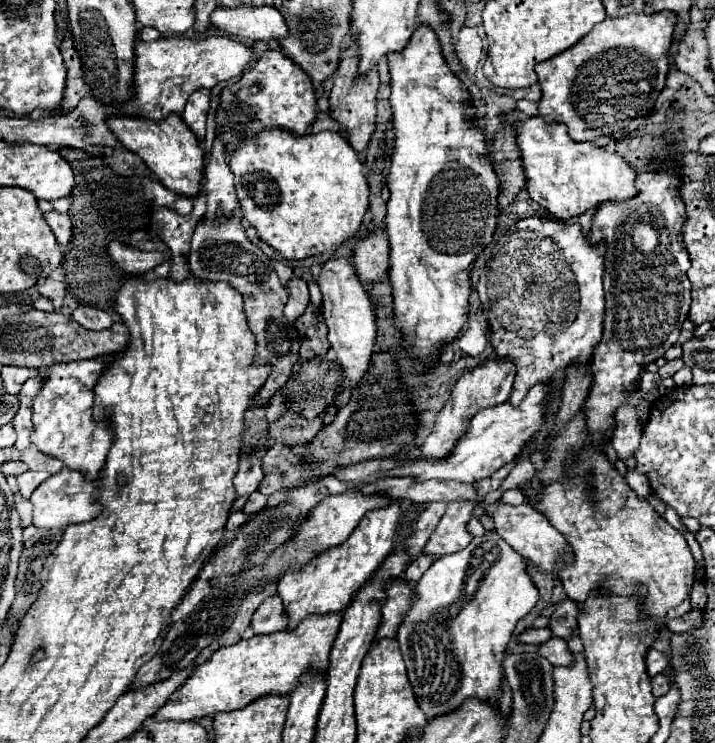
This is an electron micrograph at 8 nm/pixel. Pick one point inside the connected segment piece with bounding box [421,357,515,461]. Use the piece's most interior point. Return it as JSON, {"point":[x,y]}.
{"point":[490,384]}

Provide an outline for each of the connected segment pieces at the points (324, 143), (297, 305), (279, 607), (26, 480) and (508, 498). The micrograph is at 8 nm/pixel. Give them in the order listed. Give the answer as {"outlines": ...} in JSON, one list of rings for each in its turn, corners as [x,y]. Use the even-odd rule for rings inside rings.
{"outlines":[[[[263,129],[257,137],[241,143],[239,149],[233,151],[233,157],[229,155],[229,169],[235,175],[243,219],[257,229],[257,237],[263,243],[279,251],[285,259],[305,259],[325,251],[335,251],[345,241],[357,237],[363,229],[369,209],[369,185],[363,177],[363,163],[339,133],[323,131],[297,137],[283,129]]],[[[291,279],[287,283],[289,301],[285,305],[285,317],[289,321],[295,321],[299,315],[303,315],[303,309],[309,305],[309,289],[303,279]]],[[[273,595],[259,605],[259,609],[253,615],[251,627],[255,635],[267,635],[287,629],[287,623],[289,621],[287,621],[287,613],[283,611],[283,601],[277,595]]],[[[27,471],[17,477],[19,483],[19,491],[23,497],[31,497],[31,493],[35,491],[37,485],[41,485],[45,479],[49,477],[49,473],[35,473],[35,471]]],[[[519,489],[507,490],[503,493],[504,496],[500,499],[501,503],[507,503],[510,505],[520,505],[521,503],[526,502],[524,495]]]]}

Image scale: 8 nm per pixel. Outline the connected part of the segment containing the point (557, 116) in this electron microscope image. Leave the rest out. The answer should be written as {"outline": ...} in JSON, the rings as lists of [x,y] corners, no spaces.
{"outline":[[[641,11],[625,17],[605,17],[571,49],[535,67],[543,91],[539,101],[539,115],[555,123],[565,123],[573,141],[593,141],[599,145],[607,145],[613,139],[625,137],[625,133],[631,131],[631,123],[635,119],[643,119],[643,115],[651,113],[659,93],[665,87],[669,71],[667,53],[673,43],[675,25],[677,15],[671,11]]]}

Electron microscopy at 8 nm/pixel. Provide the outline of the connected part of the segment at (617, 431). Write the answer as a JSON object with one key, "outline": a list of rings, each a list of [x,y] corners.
{"outline":[[[637,389],[629,399],[627,405],[621,405],[615,411],[615,429],[613,429],[613,447],[619,455],[619,459],[627,461],[637,445],[639,445],[639,433],[643,433],[643,427],[637,421],[637,405],[643,399],[641,391]]]}

